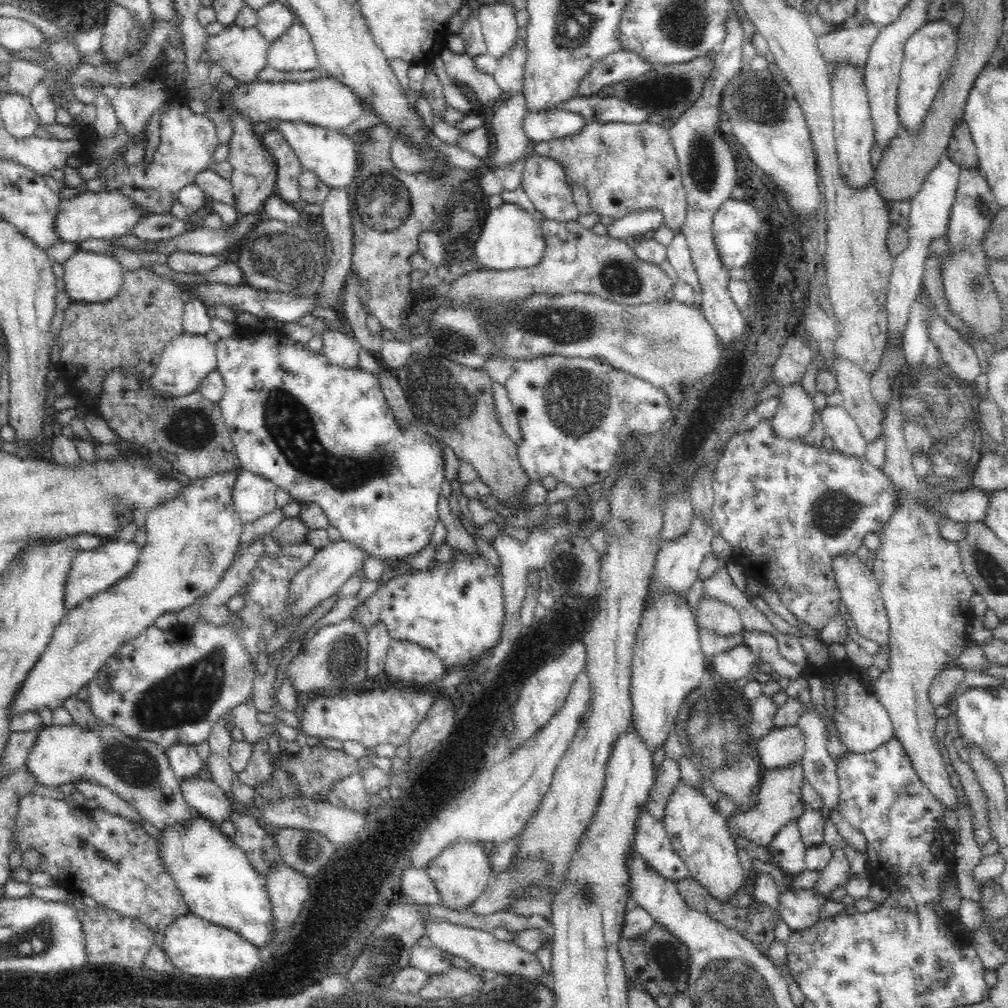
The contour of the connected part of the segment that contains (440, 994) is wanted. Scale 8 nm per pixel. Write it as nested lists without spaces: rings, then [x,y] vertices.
[[[473,966],[472,970],[456,967],[440,973],[426,983],[418,992],[426,1001],[444,999],[461,999],[465,995],[479,991],[485,982],[480,972]]]

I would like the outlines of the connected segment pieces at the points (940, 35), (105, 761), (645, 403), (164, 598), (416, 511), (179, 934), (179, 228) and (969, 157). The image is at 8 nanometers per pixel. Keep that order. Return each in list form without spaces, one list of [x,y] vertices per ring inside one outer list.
[[[939,19],[927,22],[906,41],[897,94],[897,113],[901,128],[904,128],[909,136],[918,136],[923,118],[927,116],[942,82],[948,77],[957,52],[956,40],[956,27],[952,27],[946,19]]]
[[[97,720],[95,727],[73,721],[70,725],[44,727],[28,753],[25,767],[40,786],[60,786],[89,780],[106,786],[130,803],[146,822],[161,829],[191,817],[195,811],[184,800],[165,749],[148,738],[126,735],[114,723]]]
[[[554,355],[516,361],[505,387],[521,429],[517,457],[525,476],[531,481],[541,481],[550,475],[576,489],[602,482],[618,462],[618,447],[625,440],[634,432],[644,436],[656,434],[665,422],[672,419],[664,389],[597,359]]]
[[[212,474],[193,479],[172,500],[164,501],[162,505],[155,506],[145,514],[147,540],[137,555],[136,566],[108,590],[95,594],[75,609],[66,611],[47,649],[25,678],[14,700],[14,716],[22,712],[37,713],[38,708],[49,708],[52,711],[60,708],[68,698],[77,695],[81,688],[96,677],[108,657],[136,638],[144,629],[154,625],[158,616],[166,612],[177,613],[193,604],[199,596],[210,594],[239,554],[238,543],[243,524],[232,505],[232,492],[238,475]]]
[[[250,326],[239,329],[240,337],[221,338],[215,343],[215,353],[217,358],[217,369],[223,376],[225,392],[219,401],[219,406],[223,414],[224,423],[231,434],[231,440],[236,450],[236,455],[240,460],[242,469],[253,474],[266,478],[274,485],[289,492],[292,500],[301,505],[312,503],[320,505],[328,518],[329,525],[336,527],[342,534],[342,539],[355,548],[360,548],[361,552],[368,556],[377,556],[386,563],[384,578],[391,577],[399,573],[405,562],[402,558],[409,554],[416,554],[430,543],[436,522],[439,523],[438,513],[440,484],[445,479],[444,470],[446,464],[442,457],[442,443],[436,440],[435,436],[428,435],[421,424],[414,418],[413,422],[404,430],[400,431],[400,425],[396,423],[392,409],[384,397],[382,387],[375,374],[366,372],[359,367],[345,369],[328,362],[322,352],[314,353],[310,351],[308,344],[303,345],[285,336],[284,332],[272,334],[259,334],[258,330]]]
[[[191,913],[176,918],[162,935],[162,948],[168,960],[176,970],[190,976],[216,980],[244,978],[260,967],[260,950],[255,944],[248,942],[231,928],[216,926]]]
[[[171,212],[164,214],[151,214],[138,220],[132,226],[130,234],[140,240],[164,241],[176,238],[186,232],[184,220],[176,218]]]
[[[963,116],[958,118],[954,126],[946,151],[947,155],[961,168],[978,167],[977,148]]]

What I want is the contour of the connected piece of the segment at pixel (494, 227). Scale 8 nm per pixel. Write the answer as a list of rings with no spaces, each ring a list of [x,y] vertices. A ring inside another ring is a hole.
[[[503,203],[497,208],[491,208],[486,214],[480,235],[474,244],[474,252],[483,268],[505,271],[534,268],[542,261],[546,246],[541,222],[536,221],[531,213],[518,204]]]

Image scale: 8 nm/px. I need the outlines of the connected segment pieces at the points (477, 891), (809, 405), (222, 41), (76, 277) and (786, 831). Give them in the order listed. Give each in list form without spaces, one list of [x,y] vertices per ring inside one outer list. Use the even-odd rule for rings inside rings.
[[[464,841],[446,848],[440,856],[436,856],[427,868],[427,874],[437,886],[438,897],[442,906],[448,910],[466,911],[475,904],[476,898],[484,892],[488,886],[493,870],[489,868],[489,862],[485,860],[485,854],[479,848],[480,841]]]
[[[801,382],[786,386],[778,397],[780,404],[771,420],[772,429],[779,438],[804,438],[813,426],[815,407],[813,398],[802,388]]]
[[[238,25],[225,26],[218,34],[209,35],[205,53],[220,65],[224,73],[236,78],[238,84],[257,80],[257,74],[268,65],[269,43],[263,38],[256,26],[244,28]]]
[[[78,248],[63,265],[65,292],[73,301],[104,302],[120,290],[124,280],[125,271],[112,255]]]
[[[798,820],[786,824],[772,837],[768,846],[770,860],[782,873],[794,878],[805,870],[806,845],[802,841]]]

